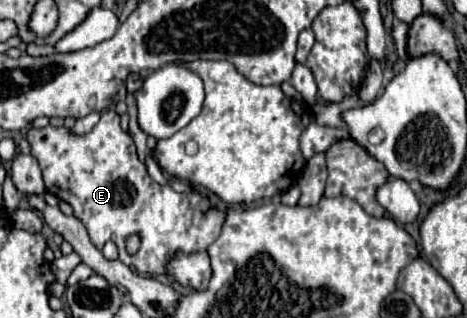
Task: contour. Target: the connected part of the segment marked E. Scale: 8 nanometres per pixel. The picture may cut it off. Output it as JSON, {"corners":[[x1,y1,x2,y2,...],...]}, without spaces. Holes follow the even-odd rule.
{"corners":[[104,110,100,122,92,128,88,134,74,134,66,126,46,126,46,128,30,128,24,136,30,144,32,156,40,162,44,186,46,192,54,194,56,198,68,202,74,208,74,216,86,226,90,240,98,250,112,240,118,246,120,260,126,266,134,266,140,274,166,274,168,264,176,258,178,252,182,254,194,254,204,252,220,234,222,222,226,220,226,212,218,206,214,206,206,196,192,192,174,192,170,186,160,186,154,182,146,170,146,166,140,162,136,154,134,140,128,132,122,132,120,128,120,116,114,110],[138,232,142,236,142,248,136,256,128,256,126,252,126,236]]}

